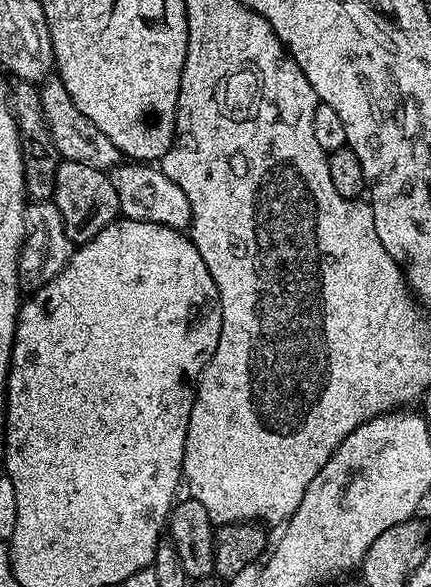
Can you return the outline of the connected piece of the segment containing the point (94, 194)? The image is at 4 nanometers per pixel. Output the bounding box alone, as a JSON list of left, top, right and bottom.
[51,159,121,245]

